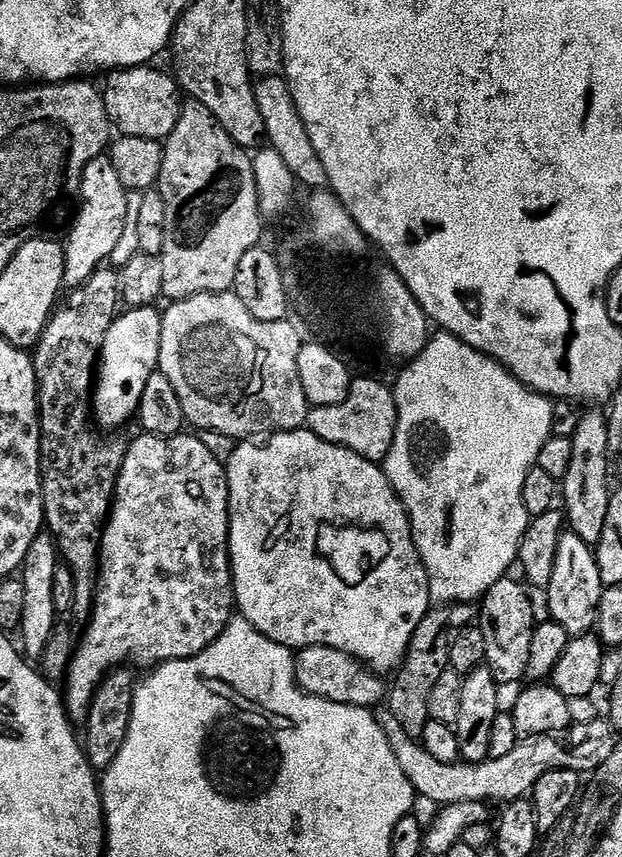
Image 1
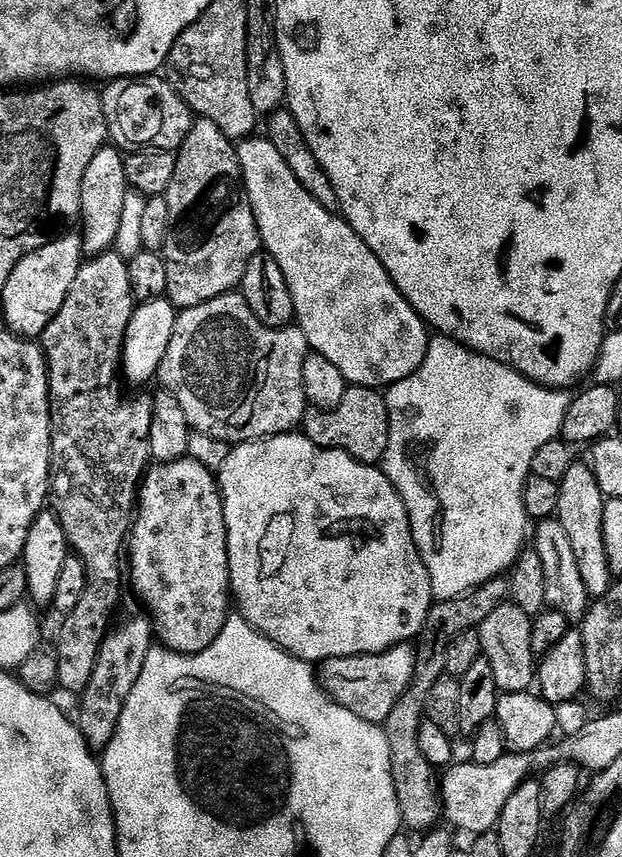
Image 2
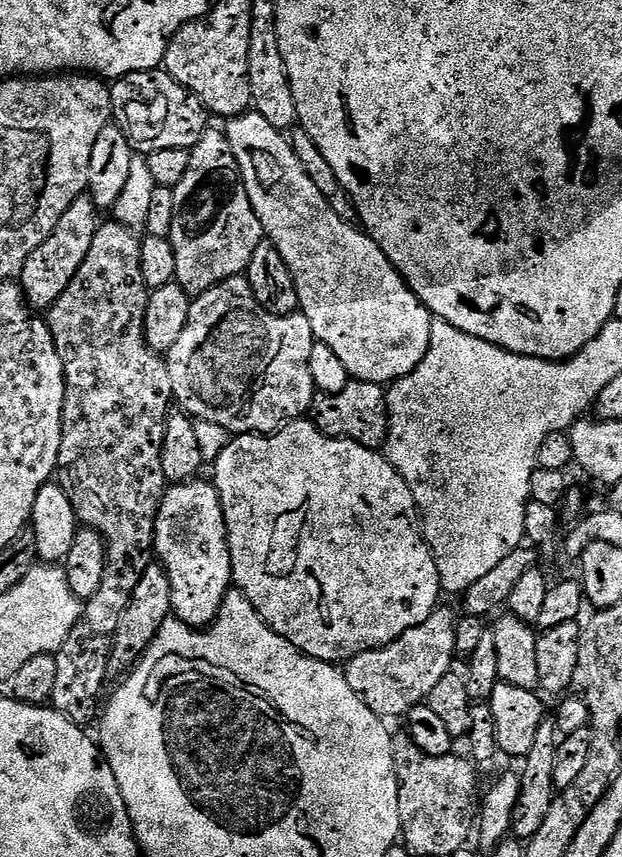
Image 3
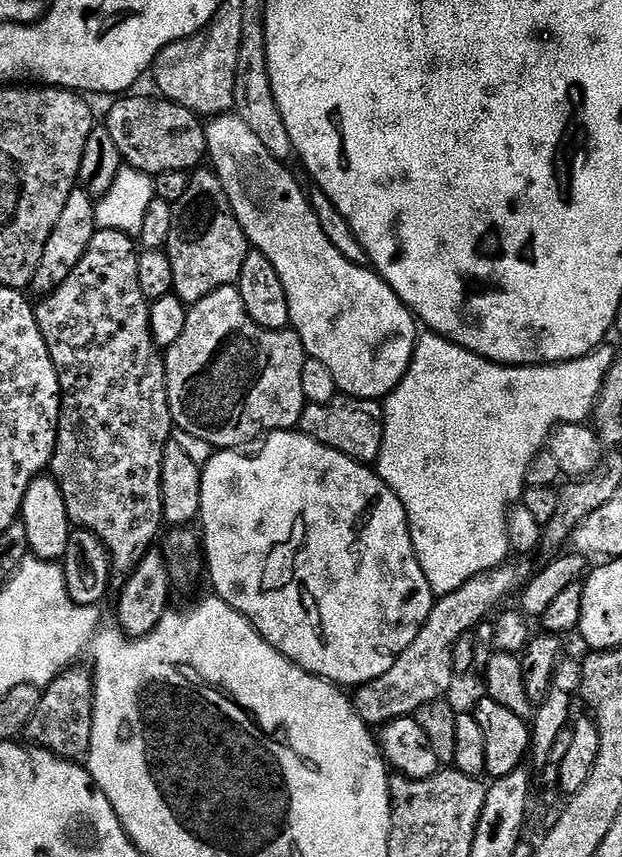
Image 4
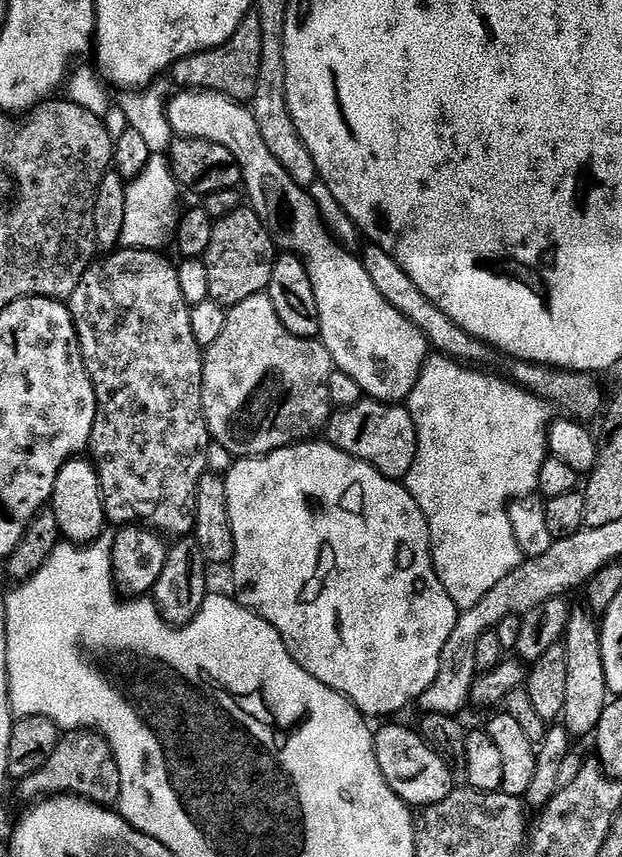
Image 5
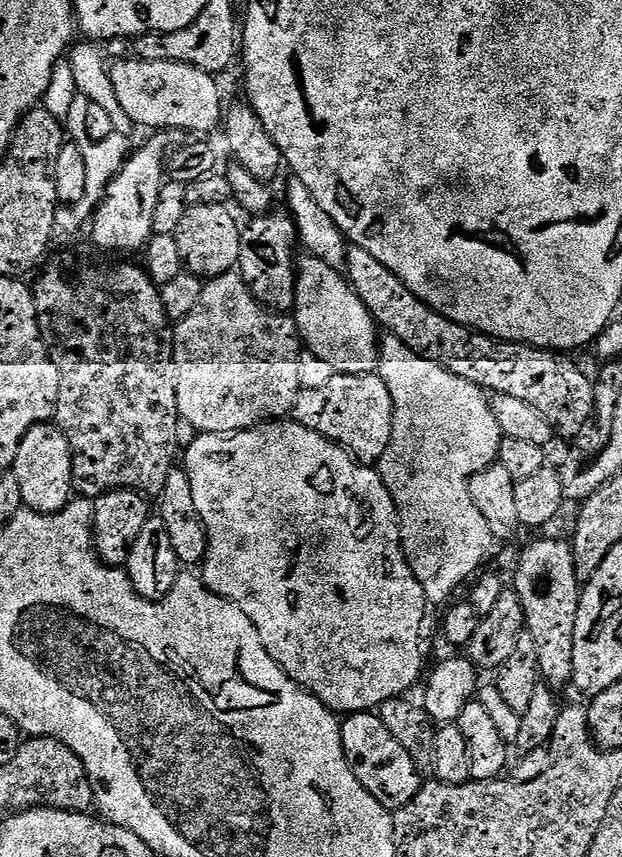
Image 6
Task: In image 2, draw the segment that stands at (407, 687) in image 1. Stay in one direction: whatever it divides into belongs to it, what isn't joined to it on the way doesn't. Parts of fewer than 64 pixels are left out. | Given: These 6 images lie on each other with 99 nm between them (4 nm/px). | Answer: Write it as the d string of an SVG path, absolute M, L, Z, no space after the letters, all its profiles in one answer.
M496 577L468 593L463 591L453 598L436 600L433 603L415 645L415 674L412 676L411 685L403 692L402 698L382 725L391 750L391 772L395 780L395 792L398 794L401 821L407 827L409 825L414 830L420 830L419 832L433 829L441 821L443 813L442 792L438 774L435 774L437 771L420 746L420 733L426 716L429 693L439 678L446 674L446 654L452 638L458 633L479 627L498 605L507 601L509 594L509 581L505 577Z

